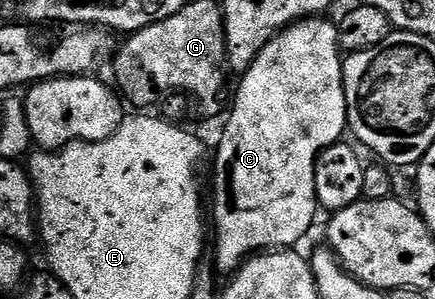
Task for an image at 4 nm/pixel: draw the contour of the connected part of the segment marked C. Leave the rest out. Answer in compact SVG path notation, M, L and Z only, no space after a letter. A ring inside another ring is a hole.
M310 16L308 18L302 18L299 22L294 22L291 26L286 26L284 30L281 31L277 37L272 38L267 45L259 52L259 56L255 56L255 60L251 63L248 68L246 68L245 73L240 75L239 81L241 82L237 86L237 95L233 98L233 111L229 114L229 119L225 122L225 131L221 134L221 143L217 146L217 159L213 162L213 218L211 214L211 226L217 229L217 262L215 261L215 266L218 271L221 270L225 274L232 275L236 270L241 267L242 262L246 258L260 254L262 252L272 252L275 250L284 250L286 248L296 247L297 241L308 232L313 226L313 221L316 220L317 214L319 215L319 207L317 204L317 197L315 196L315 164L317 163L317 158L321 153L328 148L328 146L333 146L336 142L342 141L346 137L347 127L349 125L349 117L347 116L347 96L345 95L345 72L343 69L343 51L341 45L337 42L337 28L336 25L331 21L328 22L328 17L325 16Z

